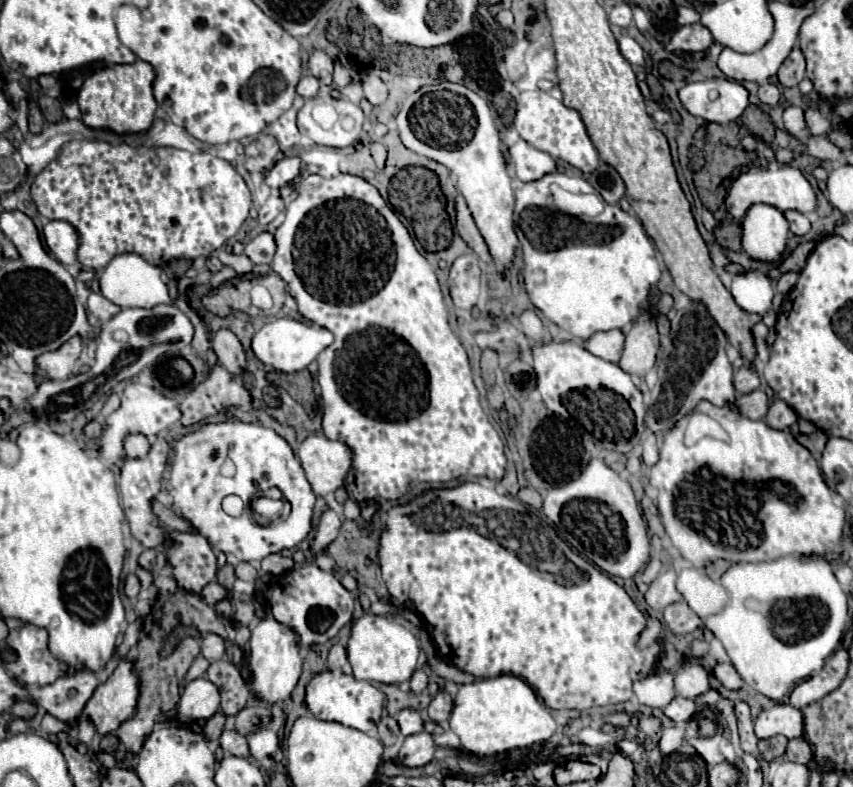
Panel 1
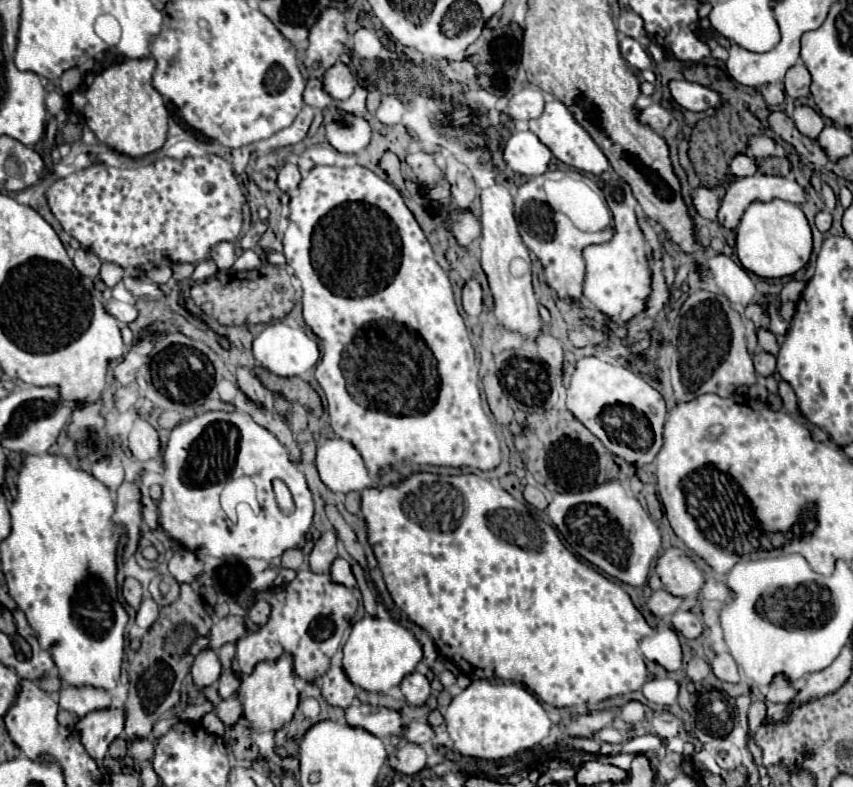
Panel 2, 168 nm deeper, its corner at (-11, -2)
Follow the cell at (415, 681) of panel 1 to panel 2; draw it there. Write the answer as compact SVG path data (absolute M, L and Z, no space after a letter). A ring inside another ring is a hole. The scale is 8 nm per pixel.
M411 673L403 679L401 683L401 691L403 695L407 697L407 703L409 705L423 705L427 701L427 697L431 695L431 689L429 689L429 681L425 675L421 673Z

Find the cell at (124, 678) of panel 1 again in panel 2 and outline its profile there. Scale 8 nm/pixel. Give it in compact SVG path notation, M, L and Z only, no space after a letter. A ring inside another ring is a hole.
M109 707L109 709L91 711L83 719L79 719L77 729L87 753L93 759L101 761L111 741L123 735L123 725L125 725L125 711Z

